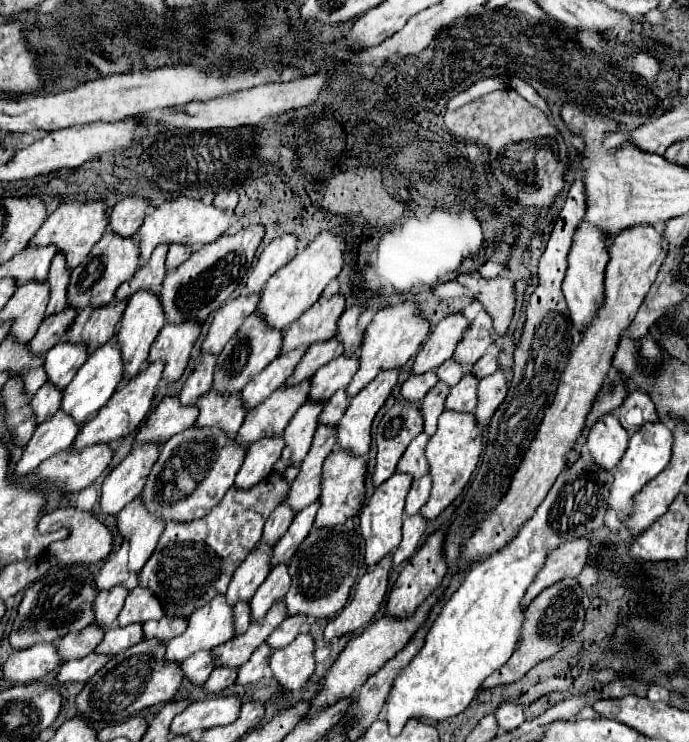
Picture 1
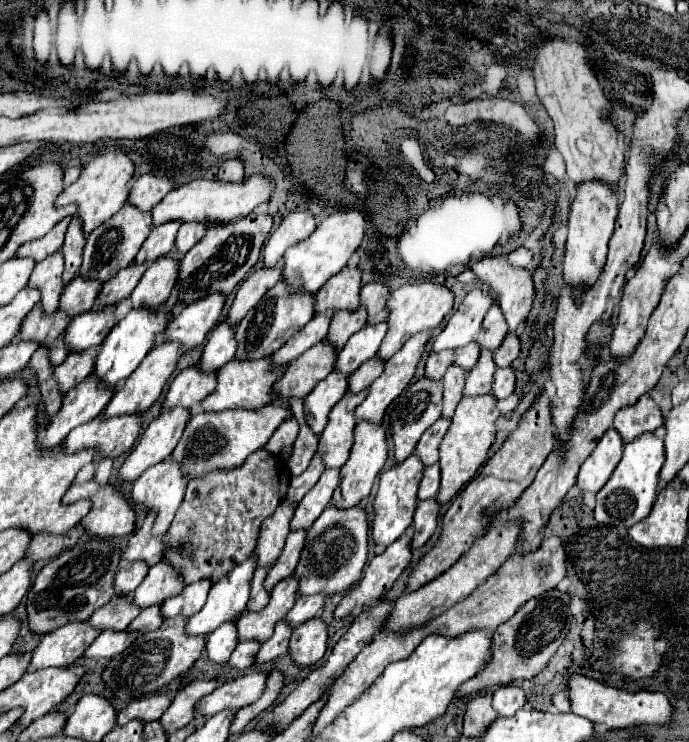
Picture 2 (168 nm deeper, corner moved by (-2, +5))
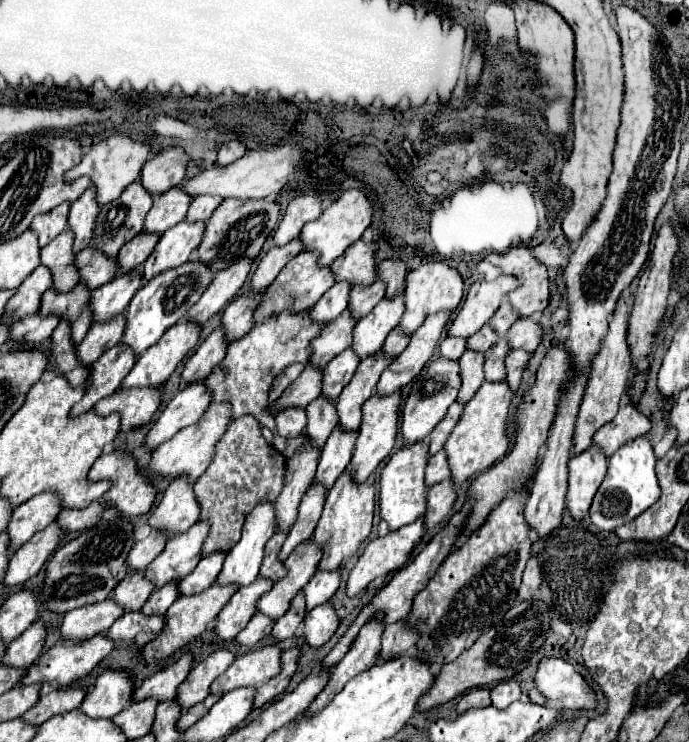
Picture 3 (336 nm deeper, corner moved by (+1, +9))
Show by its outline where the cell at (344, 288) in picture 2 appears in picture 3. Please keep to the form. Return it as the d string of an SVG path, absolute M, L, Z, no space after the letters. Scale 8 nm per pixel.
M356 240L340 258L334 260L332 272L336 280L350 280L352 284L372 284L378 278L376 272L376 242Z

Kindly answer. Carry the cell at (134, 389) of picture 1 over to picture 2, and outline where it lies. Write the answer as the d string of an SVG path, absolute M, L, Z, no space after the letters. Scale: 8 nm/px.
M167 342L157 346L157 348L153 348L153 352L149 352L149 356L145 356L145 360L141 362L141 368L137 368L137 372L133 372L133 376L129 376L129 380L125 380L125 384L121 388L117 388L117 392L109 400L107 408L103 410L103 414L107 418L111 418L111 416L143 414L161 396L163 386L171 378L171 374L175 370L175 364L177 364L179 348L181 348L179 344L167 344Z

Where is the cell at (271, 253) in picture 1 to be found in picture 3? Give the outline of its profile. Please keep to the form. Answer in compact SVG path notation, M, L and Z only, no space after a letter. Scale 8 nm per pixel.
M304 194L304 196L298 196L294 198L284 216L282 216L282 222L274 234L274 242L276 246L282 246L290 240L294 240L302 226L314 218L318 218L322 214L322 200L316 196L316 194Z

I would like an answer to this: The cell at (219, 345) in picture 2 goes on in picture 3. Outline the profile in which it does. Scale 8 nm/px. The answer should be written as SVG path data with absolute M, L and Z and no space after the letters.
M246 292L234 298L222 316L222 328L226 328L228 340L238 340L254 326L254 308L258 308L258 300L262 300L262 292Z

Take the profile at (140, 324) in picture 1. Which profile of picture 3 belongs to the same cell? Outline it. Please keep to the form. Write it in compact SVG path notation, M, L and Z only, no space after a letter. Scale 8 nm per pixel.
M182 220L176 226L172 226L170 230L166 230L154 252L148 256L146 264L142 264L142 272L144 272L144 280L150 280L152 276L168 270L168 268L176 268L184 262L190 260L192 252L198 248L202 234L204 234L204 222L188 222Z

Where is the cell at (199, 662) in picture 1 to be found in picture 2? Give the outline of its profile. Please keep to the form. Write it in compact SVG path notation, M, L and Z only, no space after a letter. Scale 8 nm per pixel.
M221 624L217 632L211 632L207 636L207 656L211 662L225 664L231 656L231 652L237 646L237 636L235 636L235 624Z

